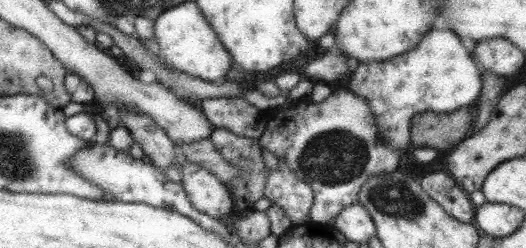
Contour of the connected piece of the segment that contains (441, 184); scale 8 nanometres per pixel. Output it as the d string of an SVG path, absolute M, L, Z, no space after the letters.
M434 172L422 178L421 186L428 196L436 200L456 220L472 224L478 206L454 177L450 178L446 172Z

